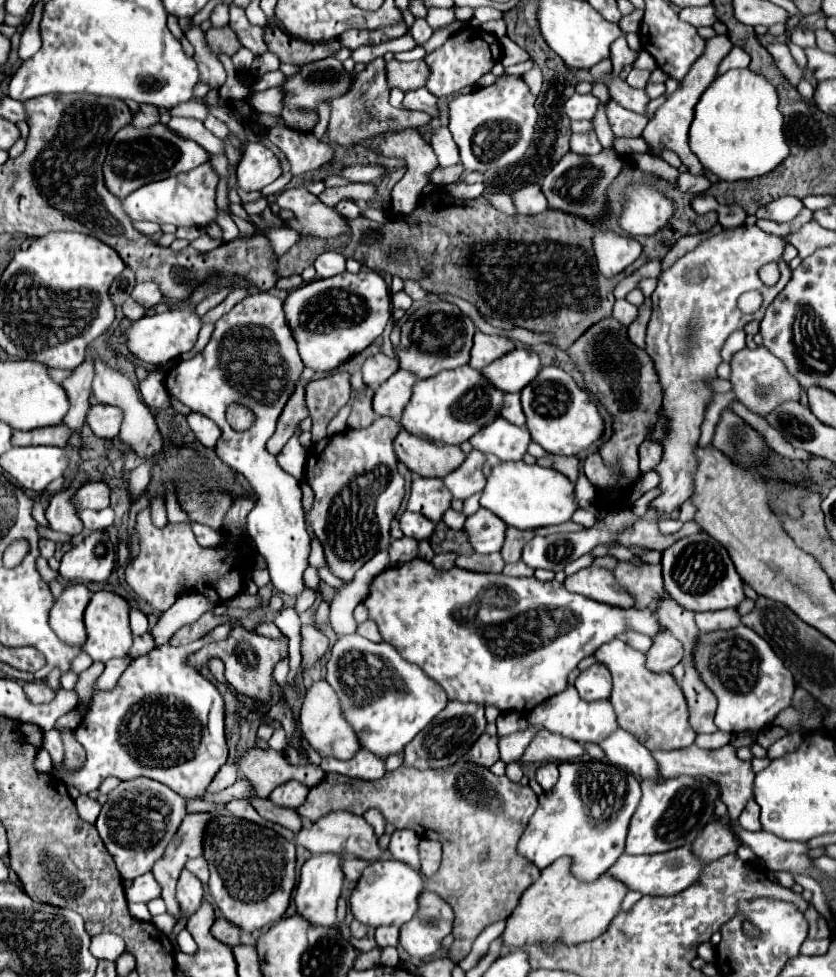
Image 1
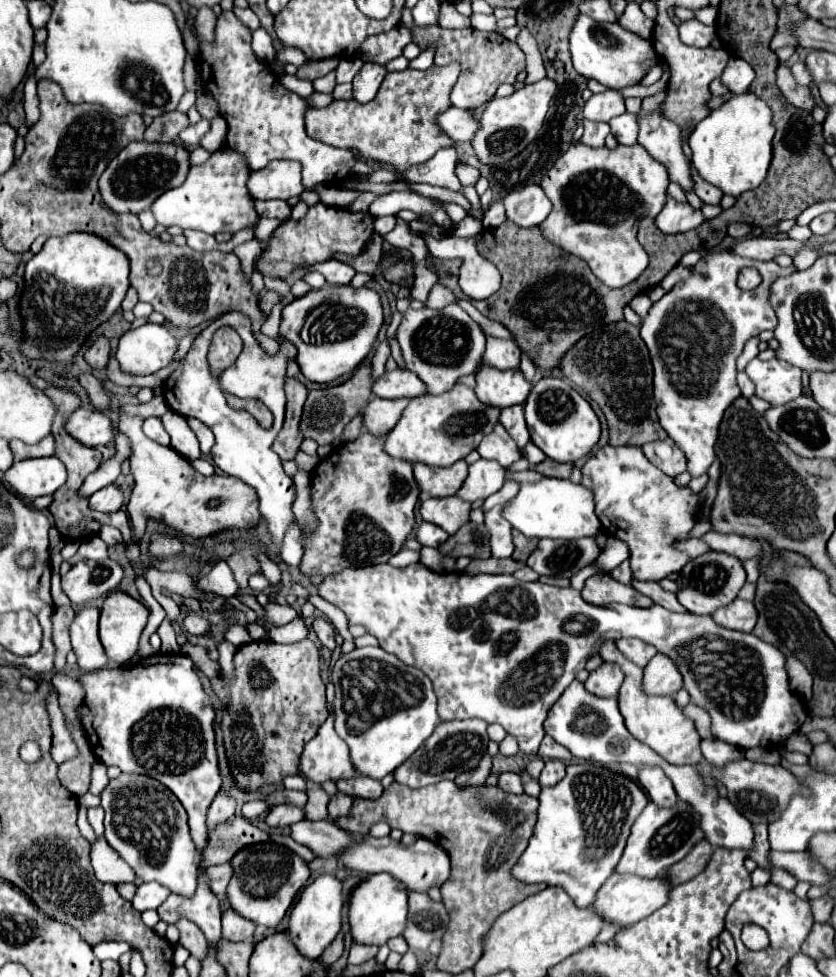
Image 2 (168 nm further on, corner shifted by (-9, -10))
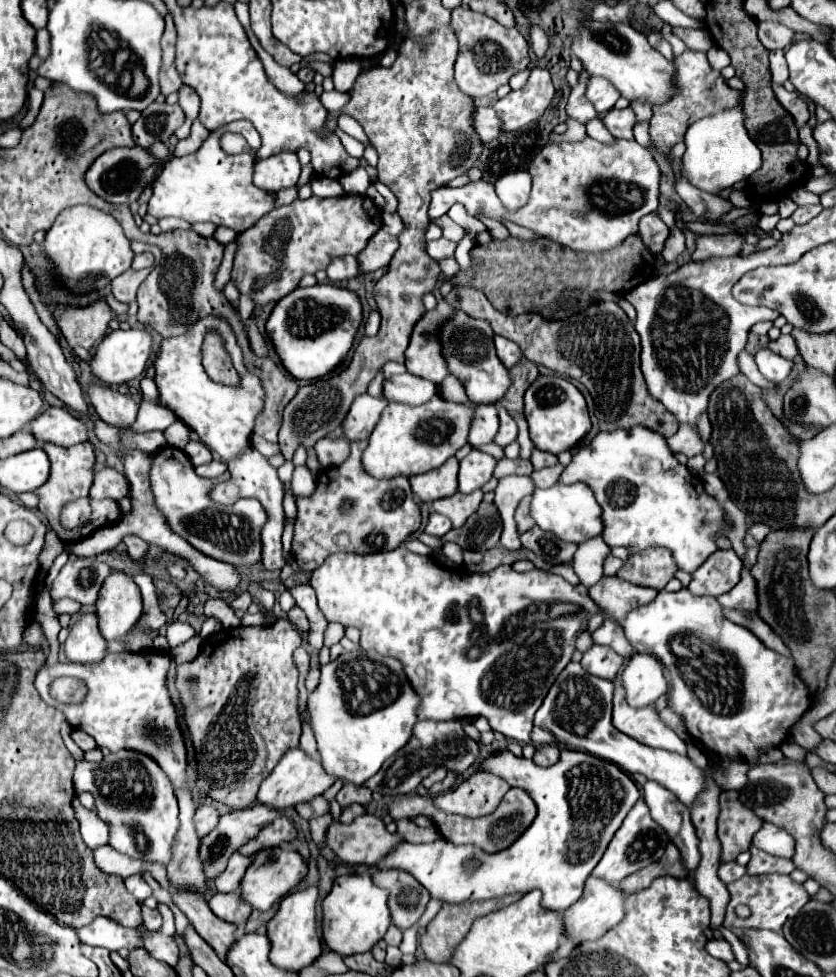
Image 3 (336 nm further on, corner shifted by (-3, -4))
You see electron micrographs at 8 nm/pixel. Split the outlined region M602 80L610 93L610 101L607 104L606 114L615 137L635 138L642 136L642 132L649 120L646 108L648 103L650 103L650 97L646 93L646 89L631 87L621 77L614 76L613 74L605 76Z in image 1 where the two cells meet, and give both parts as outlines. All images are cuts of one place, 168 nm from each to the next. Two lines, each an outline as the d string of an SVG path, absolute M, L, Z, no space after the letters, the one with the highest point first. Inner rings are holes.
M609 74L602 79L606 84L609 97L611 100L619 103L621 107L625 107L634 113L648 118L648 103L650 103L650 97L646 93L645 88L631 87L628 83L621 79L619 76Z
M611 100L607 104L607 119L615 137L632 138L642 136L648 124L648 118L621 107L619 103Z

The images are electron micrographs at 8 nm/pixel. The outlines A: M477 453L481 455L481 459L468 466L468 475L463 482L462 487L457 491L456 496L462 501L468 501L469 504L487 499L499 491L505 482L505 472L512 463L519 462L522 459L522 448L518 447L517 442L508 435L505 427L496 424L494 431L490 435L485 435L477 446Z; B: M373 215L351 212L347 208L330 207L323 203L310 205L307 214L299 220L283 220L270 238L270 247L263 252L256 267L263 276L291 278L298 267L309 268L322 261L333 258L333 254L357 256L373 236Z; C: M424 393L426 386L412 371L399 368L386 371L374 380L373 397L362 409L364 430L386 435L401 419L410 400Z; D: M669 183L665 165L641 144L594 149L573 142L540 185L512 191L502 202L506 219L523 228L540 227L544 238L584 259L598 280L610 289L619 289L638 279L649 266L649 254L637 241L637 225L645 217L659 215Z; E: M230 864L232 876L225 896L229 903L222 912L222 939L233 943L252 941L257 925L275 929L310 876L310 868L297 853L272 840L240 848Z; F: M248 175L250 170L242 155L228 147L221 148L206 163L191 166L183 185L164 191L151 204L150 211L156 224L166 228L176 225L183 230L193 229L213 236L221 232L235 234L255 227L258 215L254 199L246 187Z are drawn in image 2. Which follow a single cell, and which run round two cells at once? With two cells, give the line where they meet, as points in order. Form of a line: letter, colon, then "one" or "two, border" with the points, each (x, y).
A: two, border (481, 458), (496, 460), (506, 469)
B: one
C: two, border (373, 396), (382, 398), (406, 397), (409, 400)
D: two, border (540, 185), (550, 201), (551, 209), (546, 217), (537, 225)
E: two, border (227, 907), (251, 920), (256, 925)
F: one

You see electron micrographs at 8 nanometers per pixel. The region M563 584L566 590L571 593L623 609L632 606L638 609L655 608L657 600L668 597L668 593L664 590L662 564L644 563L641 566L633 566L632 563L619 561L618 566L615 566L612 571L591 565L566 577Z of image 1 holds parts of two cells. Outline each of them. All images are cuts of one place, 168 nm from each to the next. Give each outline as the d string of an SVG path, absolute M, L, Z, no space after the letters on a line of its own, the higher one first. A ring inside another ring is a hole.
M619 561L612 572L619 585L634 596L635 608L655 608L657 600L668 597L664 590L662 564L633 566L632 563Z
M596 565L580 569L566 577L564 587L571 593L580 594L599 603L628 609L635 606L634 596L613 577L613 572Z

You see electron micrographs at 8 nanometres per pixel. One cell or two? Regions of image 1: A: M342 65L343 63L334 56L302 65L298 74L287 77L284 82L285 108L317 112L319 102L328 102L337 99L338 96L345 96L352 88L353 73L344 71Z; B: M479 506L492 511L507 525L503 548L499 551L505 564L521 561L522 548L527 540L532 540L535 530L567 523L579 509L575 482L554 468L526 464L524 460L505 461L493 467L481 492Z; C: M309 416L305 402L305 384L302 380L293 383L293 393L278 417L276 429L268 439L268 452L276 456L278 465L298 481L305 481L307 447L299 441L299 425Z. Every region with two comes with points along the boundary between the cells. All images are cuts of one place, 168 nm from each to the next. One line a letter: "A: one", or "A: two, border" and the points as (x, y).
A: one
B: two, border (507, 526), (521, 529), (534, 530)
C: two, border (298, 431), (283, 445), (277, 455)

